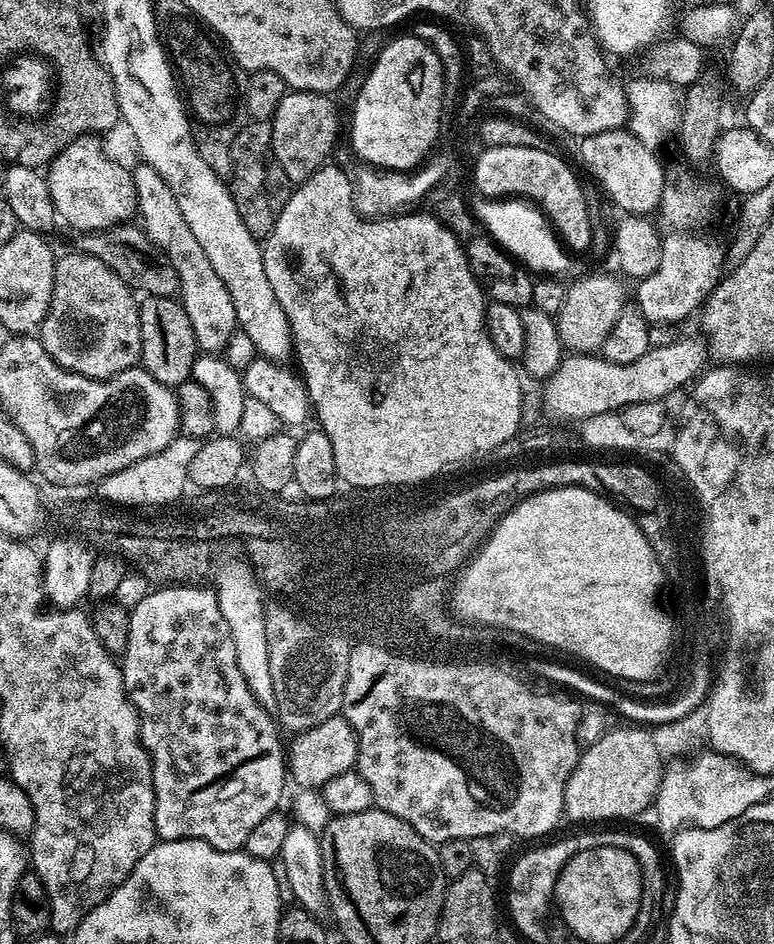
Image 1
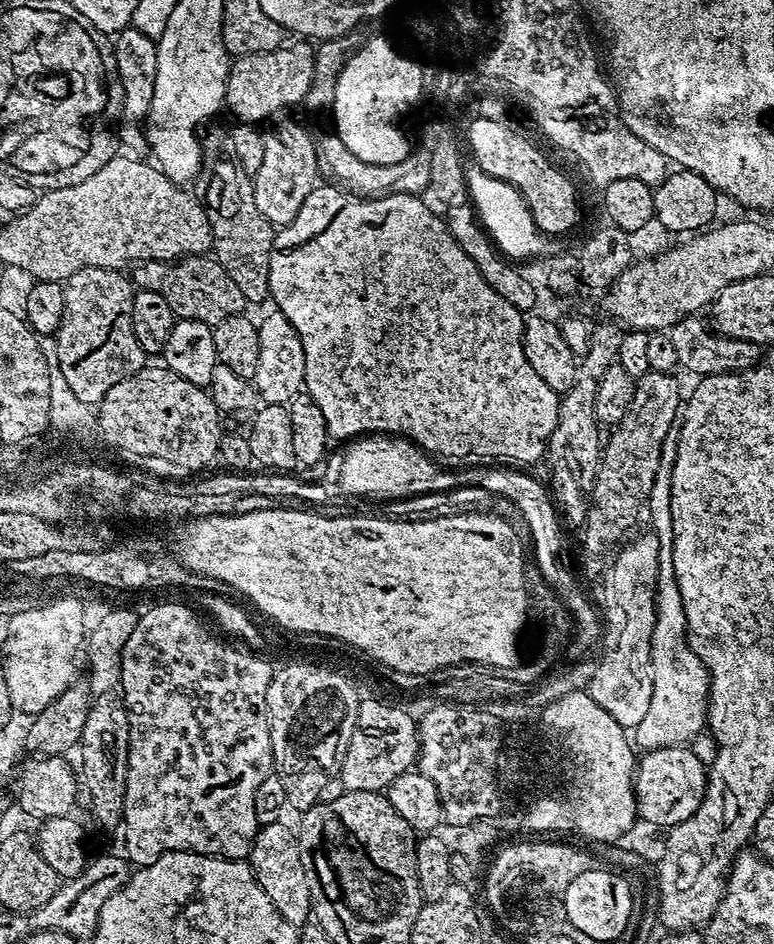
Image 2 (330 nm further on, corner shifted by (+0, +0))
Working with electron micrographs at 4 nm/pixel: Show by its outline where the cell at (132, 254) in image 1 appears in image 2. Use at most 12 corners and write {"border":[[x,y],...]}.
{"border":[[211,255],[141,260],[137,289],[177,320],[209,326],[245,311],[242,290]]}

